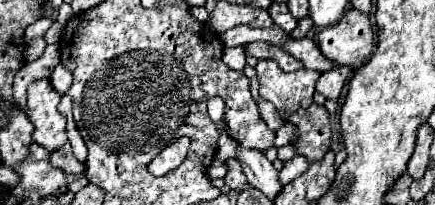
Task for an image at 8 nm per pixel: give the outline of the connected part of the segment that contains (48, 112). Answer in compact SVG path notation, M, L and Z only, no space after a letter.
M47 77L33 81L27 87L27 117L35 125L33 141L43 145L47 151L55 151L67 141L67 119L57 109L59 101L61 95L53 89Z

